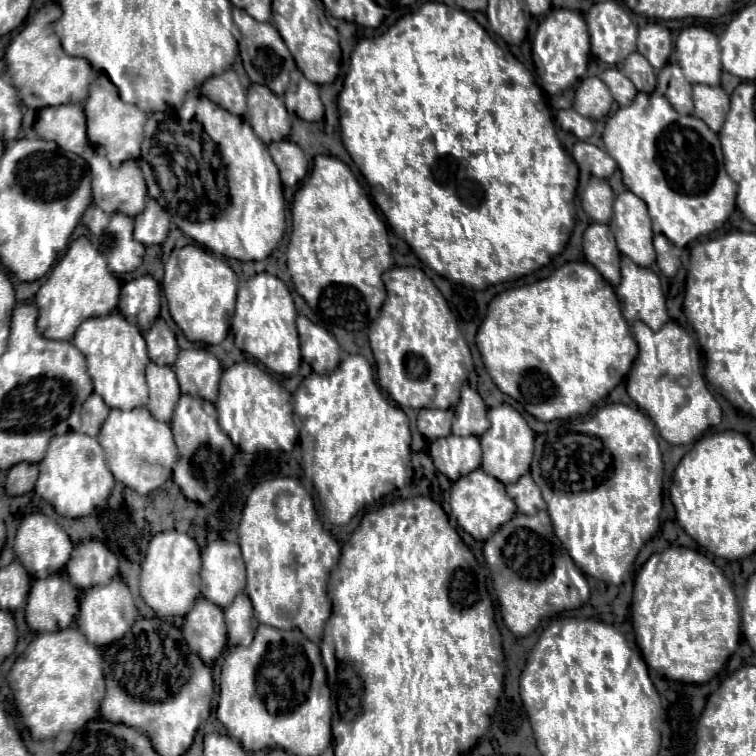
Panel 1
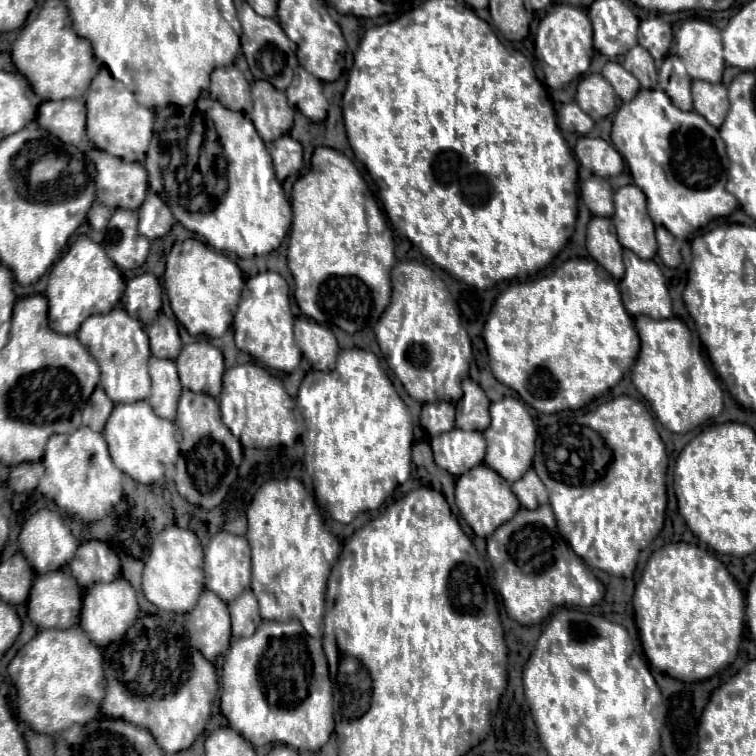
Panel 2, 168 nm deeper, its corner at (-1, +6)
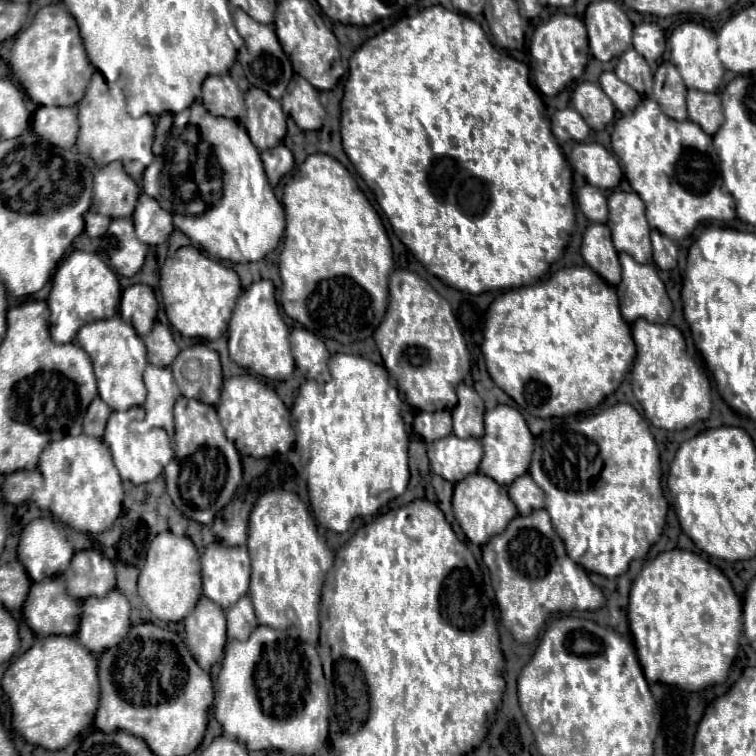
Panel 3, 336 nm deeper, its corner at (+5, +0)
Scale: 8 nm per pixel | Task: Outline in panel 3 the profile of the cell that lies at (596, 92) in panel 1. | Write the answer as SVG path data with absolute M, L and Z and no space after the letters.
M581 82L573 92L573 108L593 130L603 130L615 118L615 106L595 82Z

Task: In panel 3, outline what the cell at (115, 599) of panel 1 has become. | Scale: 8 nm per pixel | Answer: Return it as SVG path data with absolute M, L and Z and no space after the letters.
M119 590L103 598L87 598L77 640L93 654L117 646L129 634L129 602Z

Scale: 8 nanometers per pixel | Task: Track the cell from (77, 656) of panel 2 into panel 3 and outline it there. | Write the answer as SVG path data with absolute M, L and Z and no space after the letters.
M45 636L39 640L7 668L1 686L11 702L13 728L29 744L63 750L81 730L93 724L99 702L97 660L79 646L75 636Z

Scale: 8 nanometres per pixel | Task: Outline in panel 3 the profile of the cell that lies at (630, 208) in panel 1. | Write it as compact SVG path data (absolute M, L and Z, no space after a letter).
M613 192L609 196L607 226L611 228L617 252L627 252L637 262L651 262L645 204L635 192Z

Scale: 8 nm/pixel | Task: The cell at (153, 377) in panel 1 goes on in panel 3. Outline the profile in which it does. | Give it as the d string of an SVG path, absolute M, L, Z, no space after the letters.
M149 364L145 368L143 382L147 386L147 402L143 404L147 412L145 424L149 428L163 428L169 436L173 436L173 406L179 398L179 388L173 380L171 368Z

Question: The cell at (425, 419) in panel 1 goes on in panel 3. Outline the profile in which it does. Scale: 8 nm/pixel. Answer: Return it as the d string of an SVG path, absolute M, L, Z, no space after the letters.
M439 410L439 412L419 412L413 422L415 434L419 434L427 444L435 442L435 438L443 438L453 432L451 428L451 412Z

